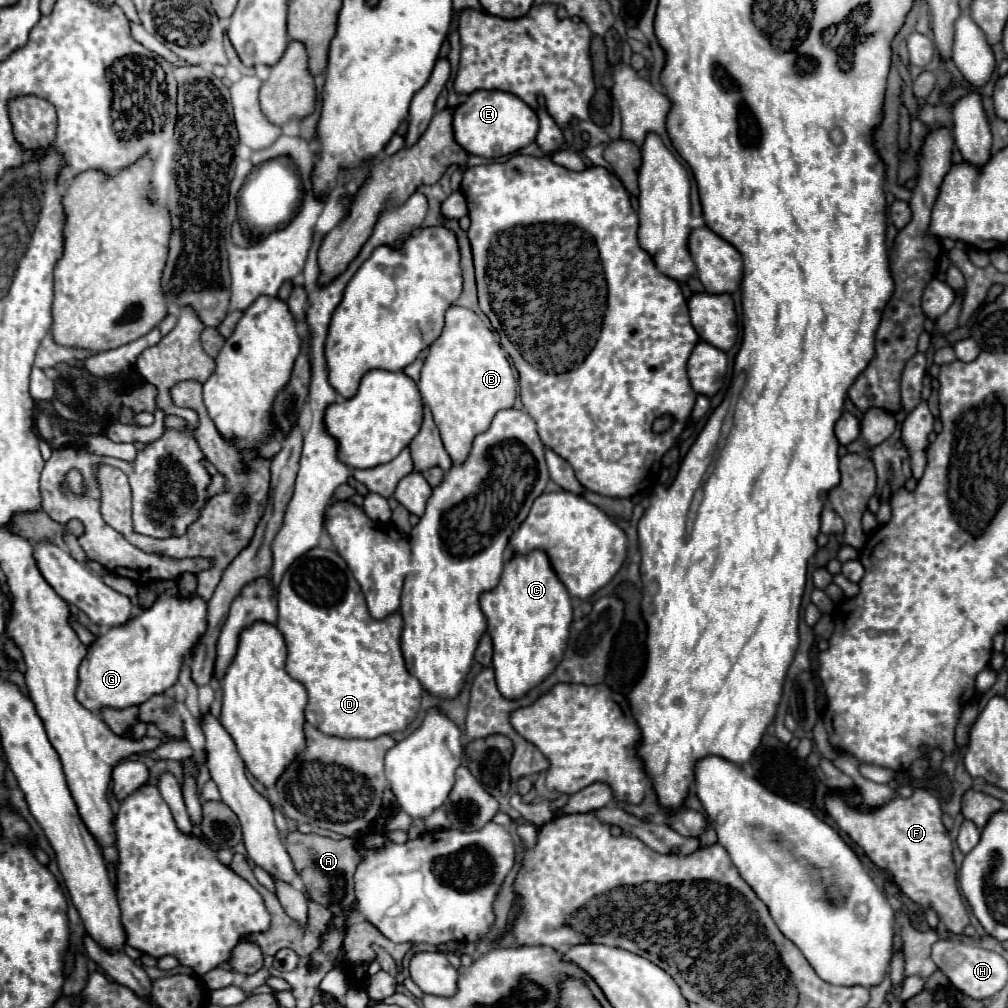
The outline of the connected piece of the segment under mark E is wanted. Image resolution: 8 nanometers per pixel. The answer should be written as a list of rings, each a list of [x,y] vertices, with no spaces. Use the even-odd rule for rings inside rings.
[[[477,91],[471,93],[453,111],[453,135],[455,141],[473,155],[479,157],[503,157],[511,155],[531,141],[535,141],[539,131],[537,113],[523,103],[517,95],[505,91]]]

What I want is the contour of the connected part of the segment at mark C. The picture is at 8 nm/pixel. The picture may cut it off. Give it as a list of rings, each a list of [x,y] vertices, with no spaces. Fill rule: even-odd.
[[[531,551],[529,555],[519,555],[507,561],[499,585],[493,591],[481,595],[481,609],[487,615],[487,631],[493,639],[493,671],[497,689],[505,699],[521,699],[525,693],[529,693],[529,689],[537,687],[545,677],[549,677],[549,673],[553,673],[565,653],[573,617],[571,597],[551,569],[547,555],[543,551]]]

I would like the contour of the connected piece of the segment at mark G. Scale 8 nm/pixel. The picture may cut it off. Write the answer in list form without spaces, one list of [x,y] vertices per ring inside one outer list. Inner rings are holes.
[[[171,591],[165,599],[155,601],[151,609],[103,633],[89,645],[89,655],[79,667],[77,701],[89,711],[103,707],[125,709],[173,687],[183,661],[193,655],[197,637],[205,633],[205,613],[207,601],[203,597],[179,597],[177,591]]]

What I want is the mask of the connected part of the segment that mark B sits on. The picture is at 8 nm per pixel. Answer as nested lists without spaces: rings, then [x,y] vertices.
[[[449,307],[445,313],[445,325],[437,341],[429,347],[429,355],[421,369],[419,379],[419,391],[423,395],[423,401],[429,405],[435,425],[441,431],[443,445],[453,459],[453,463],[463,463],[469,457],[469,449],[473,445],[475,435],[489,429],[491,419],[501,409],[513,407],[513,369],[505,357],[505,351],[501,349],[499,341],[491,333],[491,329],[481,321],[477,313],[465,307]]]

